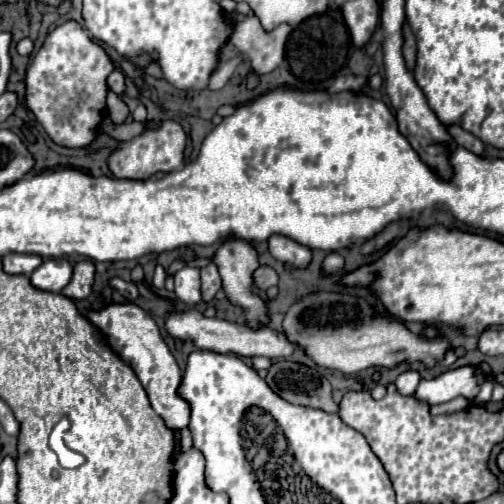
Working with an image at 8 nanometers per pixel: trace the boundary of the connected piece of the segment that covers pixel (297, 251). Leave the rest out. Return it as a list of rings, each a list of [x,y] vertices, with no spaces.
[[[272,236],[268,240],[268,246],[270,246],[270,254],[292,266],[292,268],[306,268],[312,260],[312,250],[306,248],[306,246],[300,246],[298,242],[292,242],[290,238],[284,238],[284,236]]]

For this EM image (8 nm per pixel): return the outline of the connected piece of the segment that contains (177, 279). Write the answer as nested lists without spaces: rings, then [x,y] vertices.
[[[184,266],[182,270],[178,270],[174,274],[174,292],[176,292],[178,300],[182,300],[184,304],[190,304],[190,306],[202,304],[198,268]]]

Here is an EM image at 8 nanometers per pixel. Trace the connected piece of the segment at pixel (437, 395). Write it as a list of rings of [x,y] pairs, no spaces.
[[[462,366],[458,370],[444,372],[438,378],[422,380],[416,396],[418,396],[418,400],[428,402],[430,406],[448,402],[456,396],[474,398],[478,394],[480,386],[486,382],[486,374],[484,374],[484,378],[476,378],[476,374],[480,374],[480,368]]]

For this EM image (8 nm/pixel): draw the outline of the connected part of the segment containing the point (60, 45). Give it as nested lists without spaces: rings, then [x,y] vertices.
[[[70,20],[54,28],[34,56],[26,74],[26,106],[58,146],[82,148],[96,138],[102,110],[106,110],[106,76],[112,70],[104,48]]]

